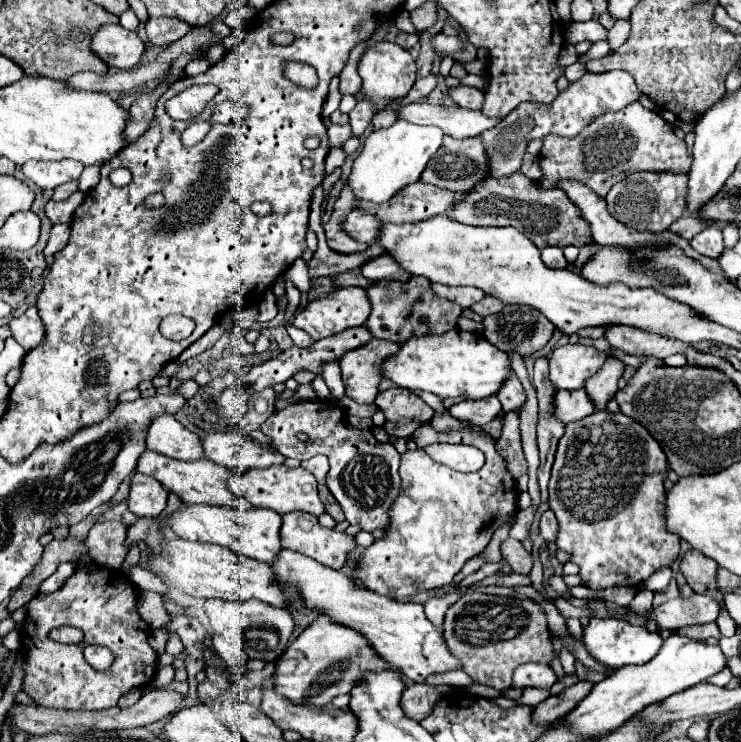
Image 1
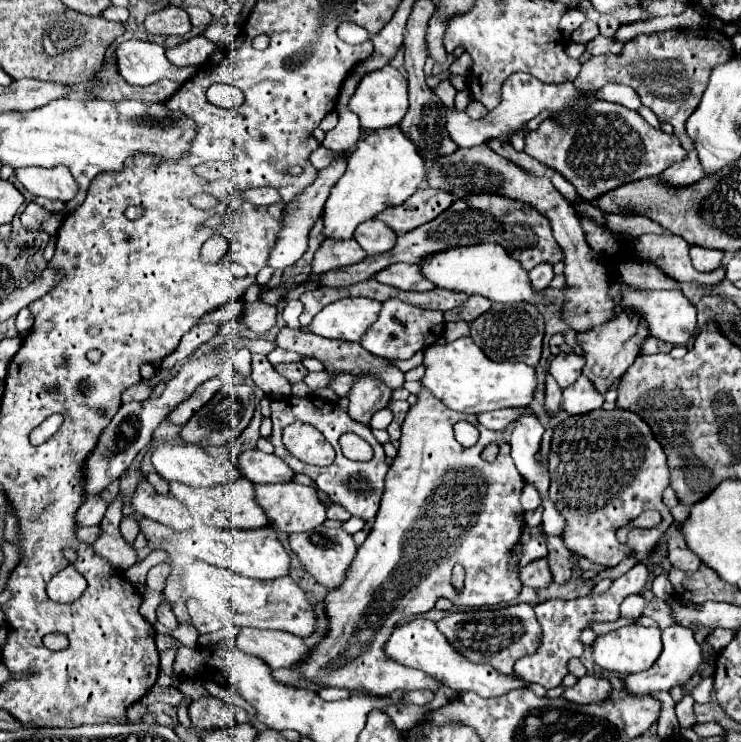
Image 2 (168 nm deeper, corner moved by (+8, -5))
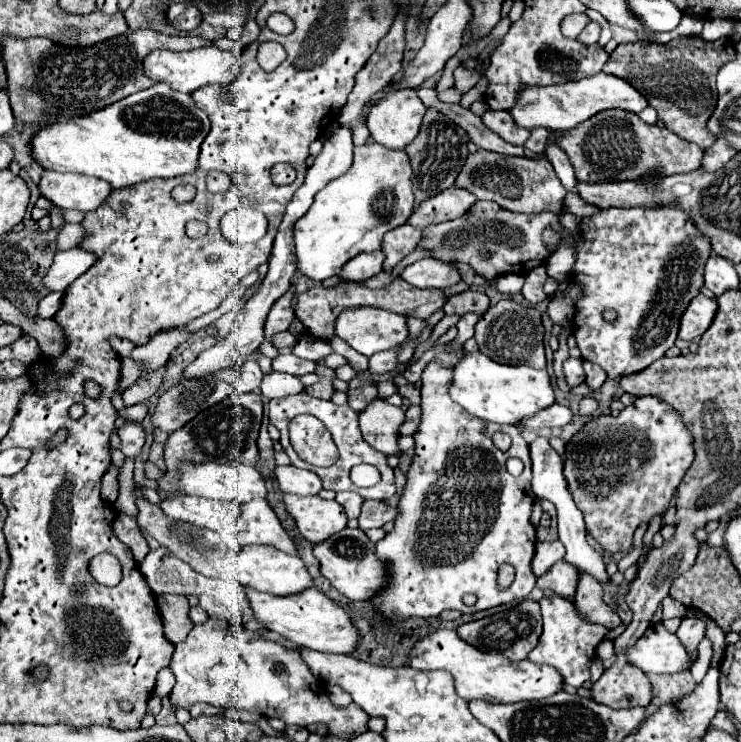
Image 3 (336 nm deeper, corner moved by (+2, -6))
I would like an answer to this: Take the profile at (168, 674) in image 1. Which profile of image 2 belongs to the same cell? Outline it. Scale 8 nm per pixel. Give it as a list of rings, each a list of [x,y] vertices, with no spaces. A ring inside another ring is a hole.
[[[154,684],[152,690],[142,698],[142,704],[144,704],[144,706],[150,706],[152,702],[166,702],[166,704],[178,706],[180,700],[182,700],[182,692],[180,692],[180,690],[168,688],[168,686],[160,686],[160,684]]]

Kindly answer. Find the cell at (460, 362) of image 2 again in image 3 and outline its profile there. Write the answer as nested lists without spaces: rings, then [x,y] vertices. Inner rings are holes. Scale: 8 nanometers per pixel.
[[[466,353],[454,367],[454,381],[450,387],[452,399],[468,413],[504,425],[520,425],[540,409],[554,405],[554,389],[546,369],[534,369],[528,365],[500,365],[482,353]]]

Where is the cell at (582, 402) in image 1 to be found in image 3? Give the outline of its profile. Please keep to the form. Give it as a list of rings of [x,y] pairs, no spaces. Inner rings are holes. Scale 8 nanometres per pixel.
[[[584,361],[582,365],[584,365],[584,371],[586,371],[586,385],[588,385],[590,389],[594,389],[594,391],[600,389],[602,383],[606,381],[604,369],[598,367],[598,365],[594,365],[594,363],[590,363],[590,361]]]

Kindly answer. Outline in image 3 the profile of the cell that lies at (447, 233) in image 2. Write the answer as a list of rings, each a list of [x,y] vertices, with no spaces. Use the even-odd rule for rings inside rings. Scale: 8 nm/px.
[[[478,201],[462,217],[426,227],[420,247],[430,249],[432,257],[438,257],[442,261],[468,263],[470,267],[474,267],[474,271],[480,277],[496,277],[498,273],[524,275],[530,269],[542,265],[550,255],[548,247],[542,241],[542,229],[548,225],[556,231],[560,229],[556,213],[522,215],[522,213],[510,213],[492,201]],[[482,247],[492,251],[492,257],[488,261],[482,259],[482,255],[480,255]]]

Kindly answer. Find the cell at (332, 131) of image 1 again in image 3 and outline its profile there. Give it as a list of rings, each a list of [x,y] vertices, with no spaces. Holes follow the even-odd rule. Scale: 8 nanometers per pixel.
[[[398,15],[398,17],[396,17],[396,21],[394,21],[394,25],[390,27],[388,35],[378,43],[378,47],[376,47],[376,51],[372,53],[372,57],[366,61],[366,65],[362,67],[362,71],[356,75],[356,85],[354,85],[354,89],[352,89],[352,93],[350,93],[350,97],[348,97],[348,101],[346,101],[346,105],[344,105],[342,111],[340,111],[338,123],[340,123],[340,125],[350,125],[350,127],[354,129],[354,145],[364,145],[366,139],[370,137],[368,127],[360,121],[364,103],[366,103],[374,93],[378,93],[384,85],[388,85],[388,83],[396,77],[396,73],[402,69],[402,55],[404,55],[404,21],[406,21],[404,15]]]

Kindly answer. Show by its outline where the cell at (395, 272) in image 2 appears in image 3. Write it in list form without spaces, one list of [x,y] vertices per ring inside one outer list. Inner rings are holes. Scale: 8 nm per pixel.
[[[420,259],[408,265],[402,277],[420,289],[442,289],[458,283],[462,279],[458,267],[454,263],[444,263],[438,259]]]

